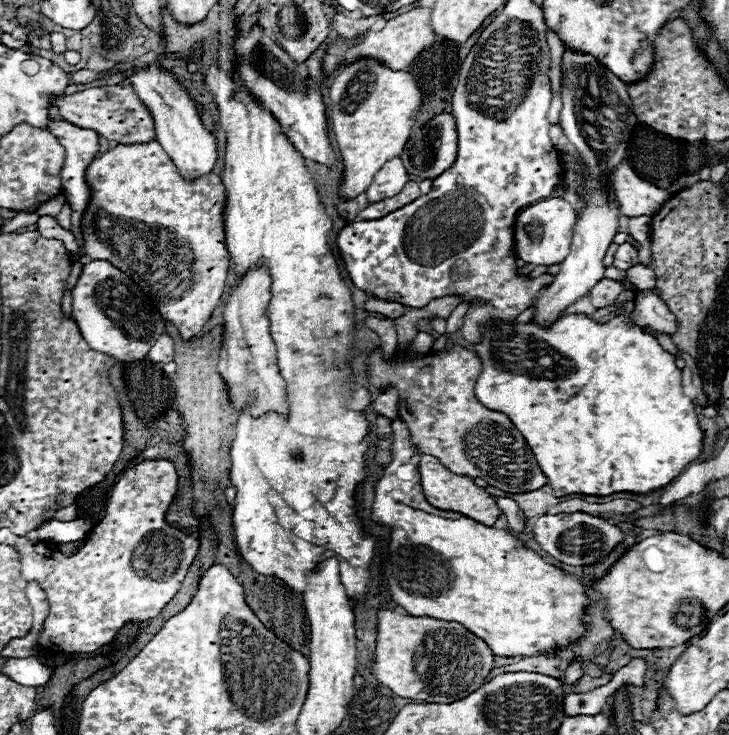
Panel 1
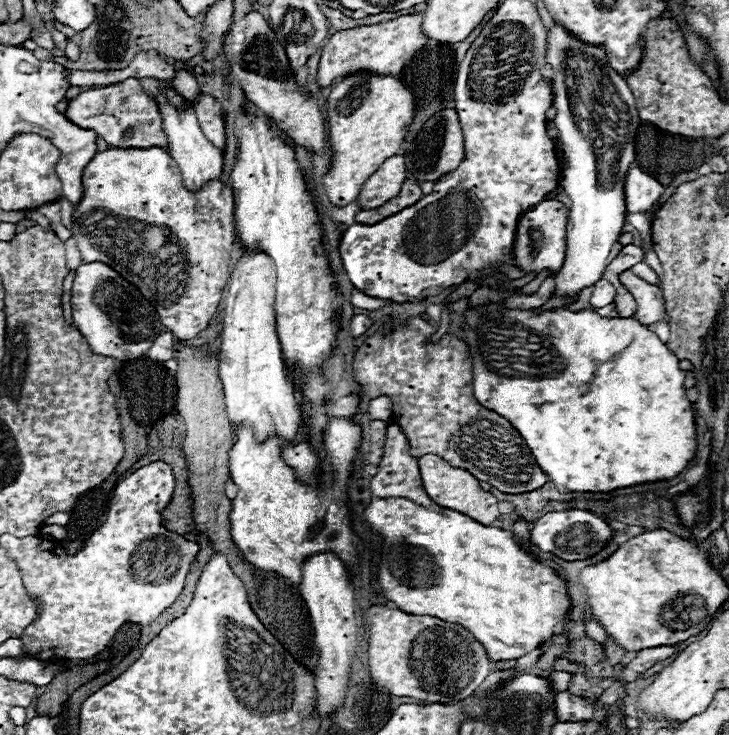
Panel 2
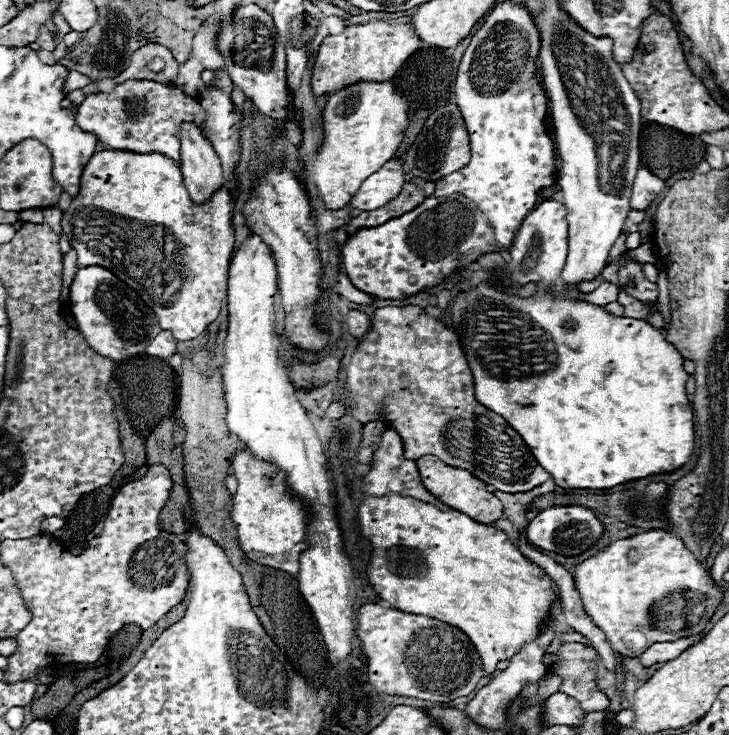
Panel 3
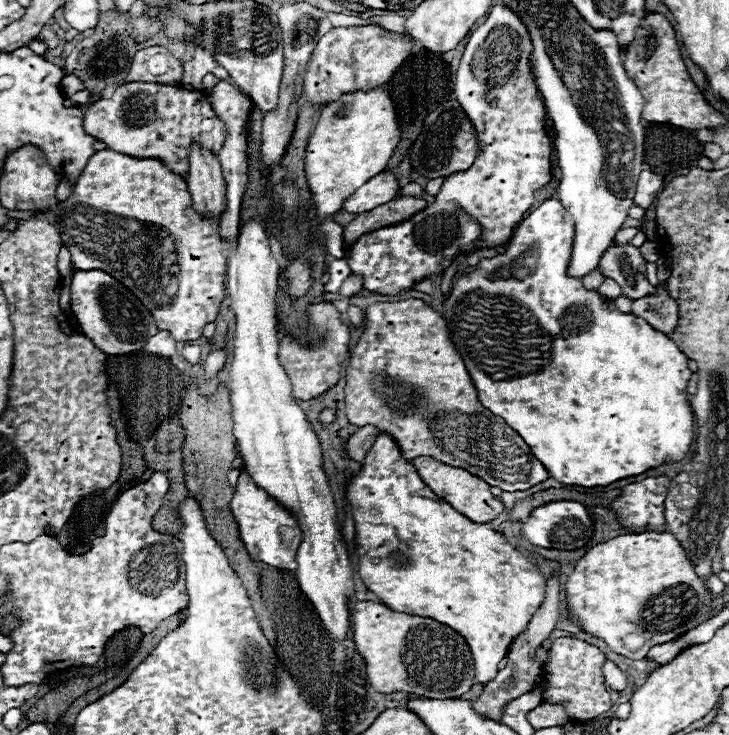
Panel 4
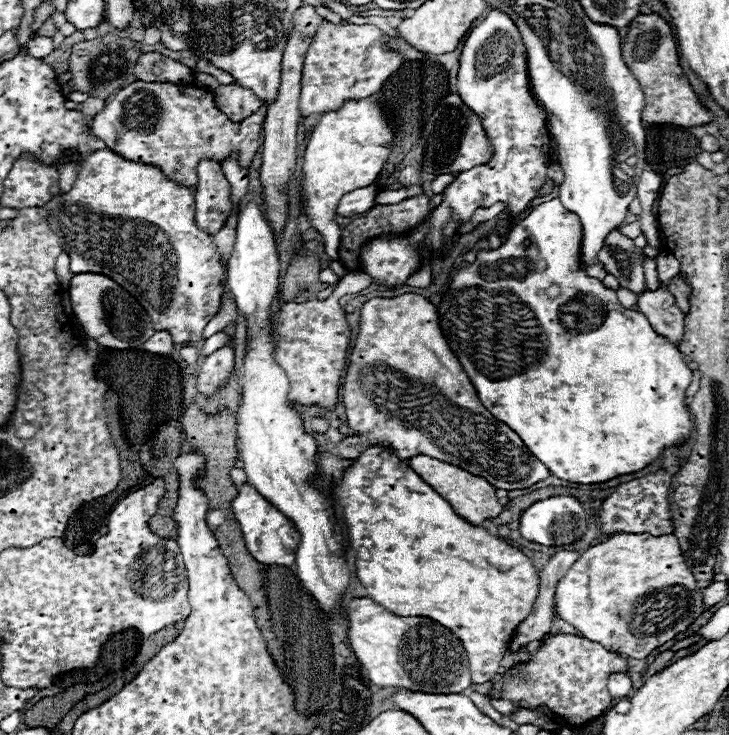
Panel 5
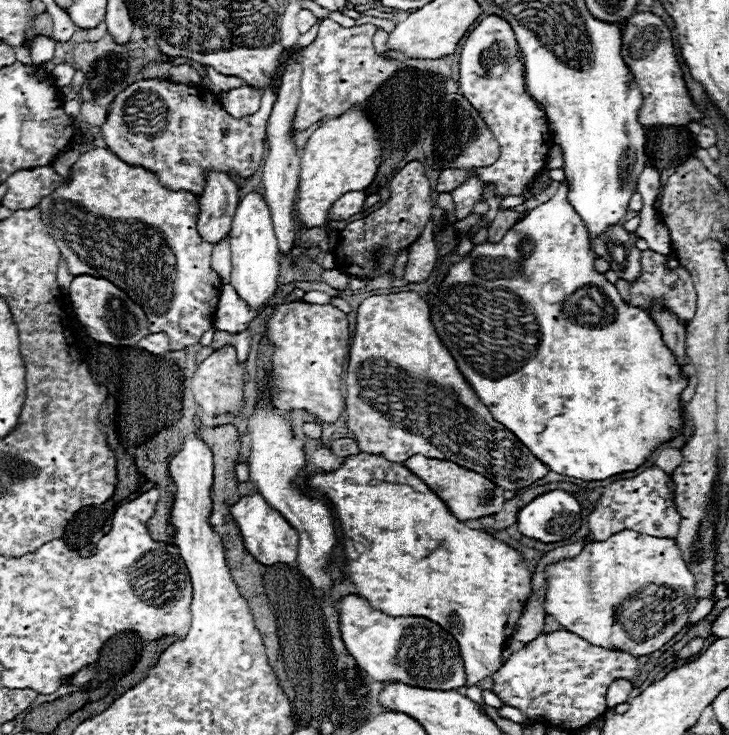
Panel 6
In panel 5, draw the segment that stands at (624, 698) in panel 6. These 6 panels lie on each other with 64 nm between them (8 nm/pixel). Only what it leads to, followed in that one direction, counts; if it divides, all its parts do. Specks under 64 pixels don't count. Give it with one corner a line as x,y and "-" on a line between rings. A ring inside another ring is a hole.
610,674
608,678
608,692
612,700
622,700
630,694
632,680
626,674

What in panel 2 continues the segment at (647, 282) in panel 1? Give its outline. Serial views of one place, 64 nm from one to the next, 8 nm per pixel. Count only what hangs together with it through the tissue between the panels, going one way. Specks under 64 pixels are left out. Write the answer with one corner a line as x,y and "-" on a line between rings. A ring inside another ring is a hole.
640,262
640,264
632,266
632,272
634,272
636,276
640,276
642,280
650,282
650,284
658,284
658,274
656,274
646,262

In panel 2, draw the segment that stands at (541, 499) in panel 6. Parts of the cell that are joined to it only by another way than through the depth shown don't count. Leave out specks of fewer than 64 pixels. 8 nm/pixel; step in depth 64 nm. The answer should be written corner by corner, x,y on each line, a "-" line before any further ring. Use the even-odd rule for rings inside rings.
560,510
560,512
546,512
542,518
534,520
530,530
530,540
542,552
550,552
562,560
584,560
594,556
604,548
604,544
612,538
612,528
594,512
590,510

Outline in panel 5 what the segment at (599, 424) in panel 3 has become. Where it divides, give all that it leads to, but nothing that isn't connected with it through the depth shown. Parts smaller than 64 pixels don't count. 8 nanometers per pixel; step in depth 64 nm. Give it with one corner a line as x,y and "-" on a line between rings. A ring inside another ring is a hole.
554,198
550,202
538,204
532,208
532,212
518,222
508,234
500,248
496,250
478,250
476,260
464,268
460,268
444,292
438,308
440,316
440,328
444,338
448,340
452,352
456,354
458,362
462,364
466,376
470,378
472,386
478,392
480,402
492,412
492,416
504,424
508,424
528,446
528,450
558,478
578,484
598,484
606,482
610,478
638,472
646,464
654,462
664,448
672,444
680,444
688,438
692,430
692,420
686,408
686,388
692,380
692,370
682,358
682,352
672,346
666,338
656,334
656,330
650,326
648,318
634,310
620,306
616,292
612,288
606,288
598,278
592,278
586,274
586,268
580,264
580,246
582,246
582,224
574,212
564,208
560,198

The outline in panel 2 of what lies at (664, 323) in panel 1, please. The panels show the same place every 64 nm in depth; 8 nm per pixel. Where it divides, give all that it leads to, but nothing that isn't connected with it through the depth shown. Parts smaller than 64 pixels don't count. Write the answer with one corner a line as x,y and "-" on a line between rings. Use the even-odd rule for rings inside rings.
632,270
622,272
620,282
634,296
638,304
636,320
640,320
646,326
662,320
662,290
658,286
648,284
640,276
636,276

